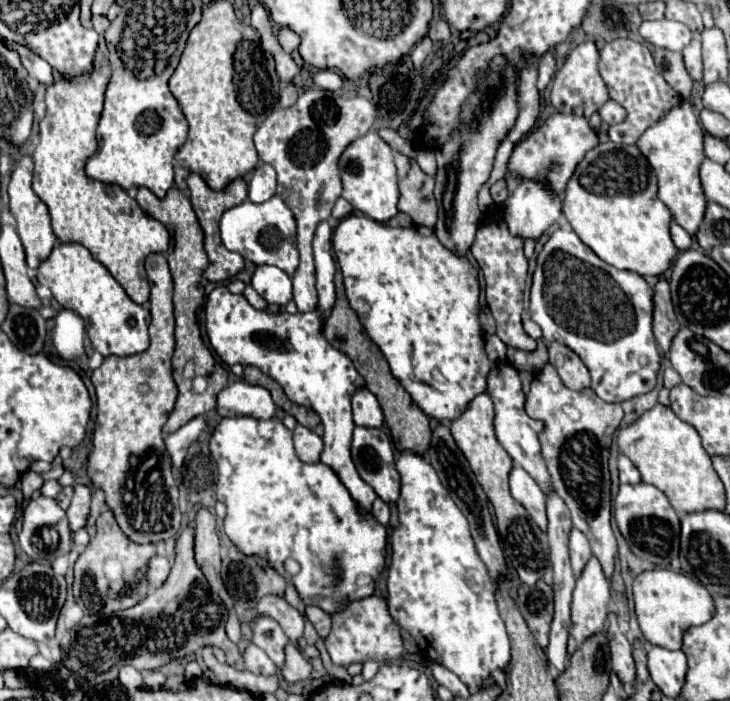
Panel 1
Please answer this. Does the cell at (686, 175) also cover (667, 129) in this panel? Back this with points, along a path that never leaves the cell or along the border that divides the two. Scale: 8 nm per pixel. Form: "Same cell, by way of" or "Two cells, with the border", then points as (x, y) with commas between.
Same cell, by way of (679, 152)

